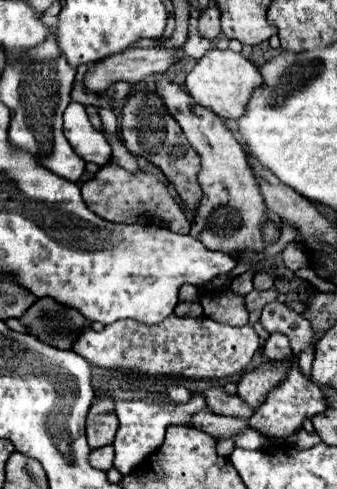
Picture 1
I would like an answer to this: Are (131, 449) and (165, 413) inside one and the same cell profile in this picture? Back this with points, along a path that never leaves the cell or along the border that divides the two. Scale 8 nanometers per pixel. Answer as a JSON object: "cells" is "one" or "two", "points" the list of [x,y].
{"cells":"one","points":[[135,449],[154,442],[157,433]]}

